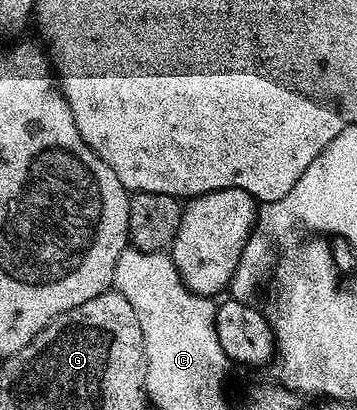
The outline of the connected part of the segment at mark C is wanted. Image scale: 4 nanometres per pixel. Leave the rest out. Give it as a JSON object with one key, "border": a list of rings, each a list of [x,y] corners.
{"border":[[[133,247],[126,248],[120,259],[116,259],[113,288],[132,303],[132,311],[136,311],[136,319],[140,319],[146,352],[146,385],[186,385],[186,389],[218,385],[218,389],[228,389],[228,362],[220,347],[220,339],[216,339],[215,310],[207,298],[196,297],[187,289],[169,252],[145,253]]]}

